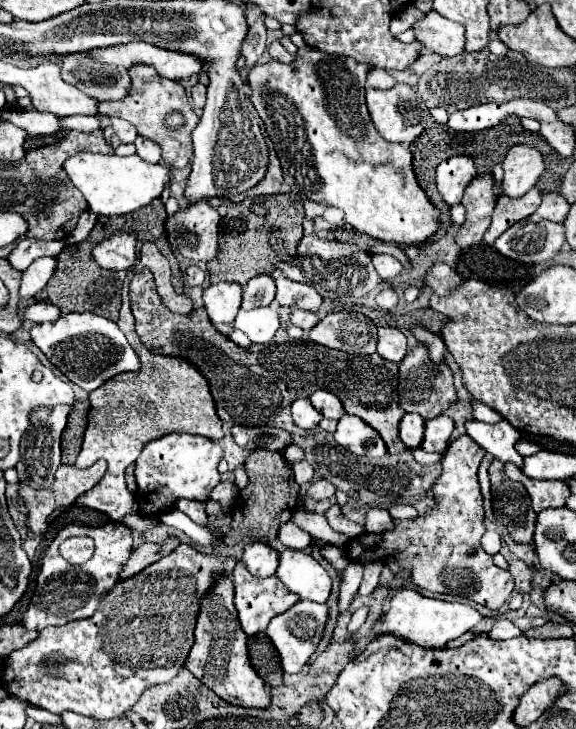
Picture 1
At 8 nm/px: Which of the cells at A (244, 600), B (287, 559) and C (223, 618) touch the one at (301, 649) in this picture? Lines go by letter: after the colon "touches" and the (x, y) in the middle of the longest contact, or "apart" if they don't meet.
A: touches (279, 614)
B: touches (312, 600)
C: apart

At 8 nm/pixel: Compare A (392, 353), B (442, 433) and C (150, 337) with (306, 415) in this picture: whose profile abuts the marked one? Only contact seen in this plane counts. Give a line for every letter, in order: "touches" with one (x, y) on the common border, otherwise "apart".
A: apart
B: apart
C: touches (298, 398)

